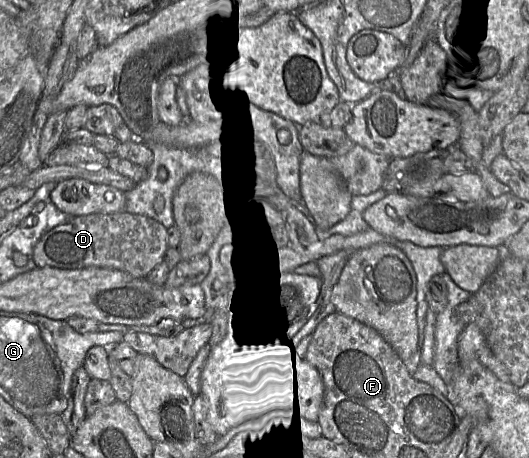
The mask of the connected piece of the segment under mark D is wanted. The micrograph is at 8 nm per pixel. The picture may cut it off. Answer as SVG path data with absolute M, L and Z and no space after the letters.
M129 212L92 213L73 217L67 223L43 234L33 249L32 258L37 267L81 269L95 266L120 270L137 278L146 278L155 266L164 261L168 248L168 229L152 218Z

